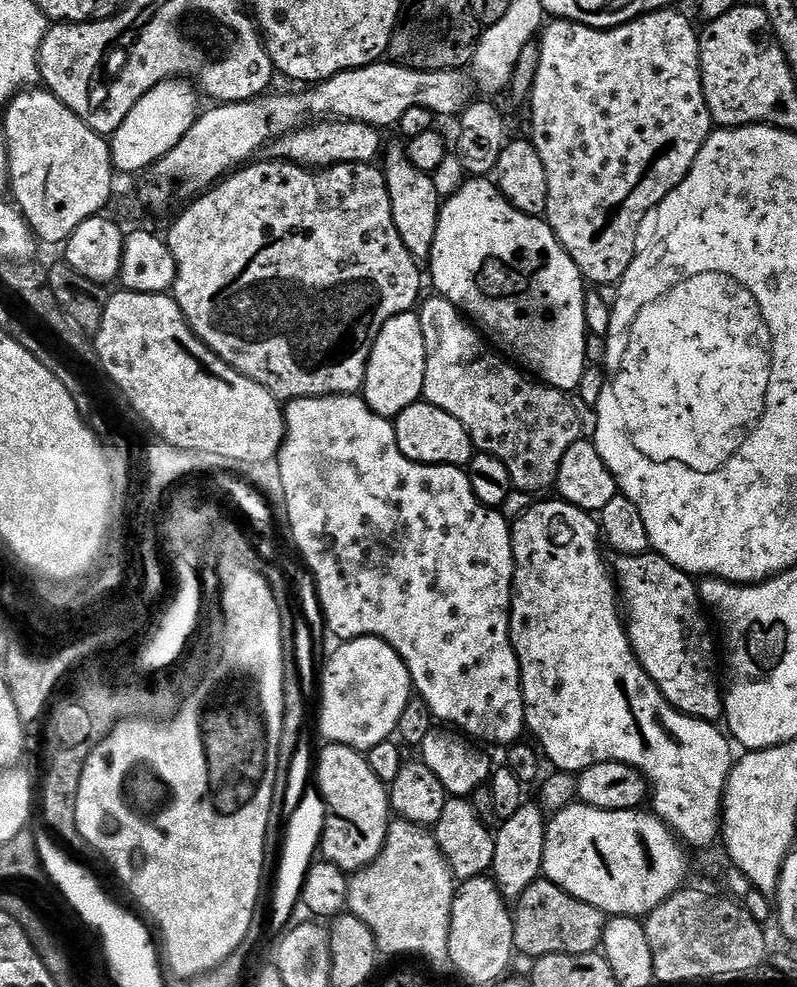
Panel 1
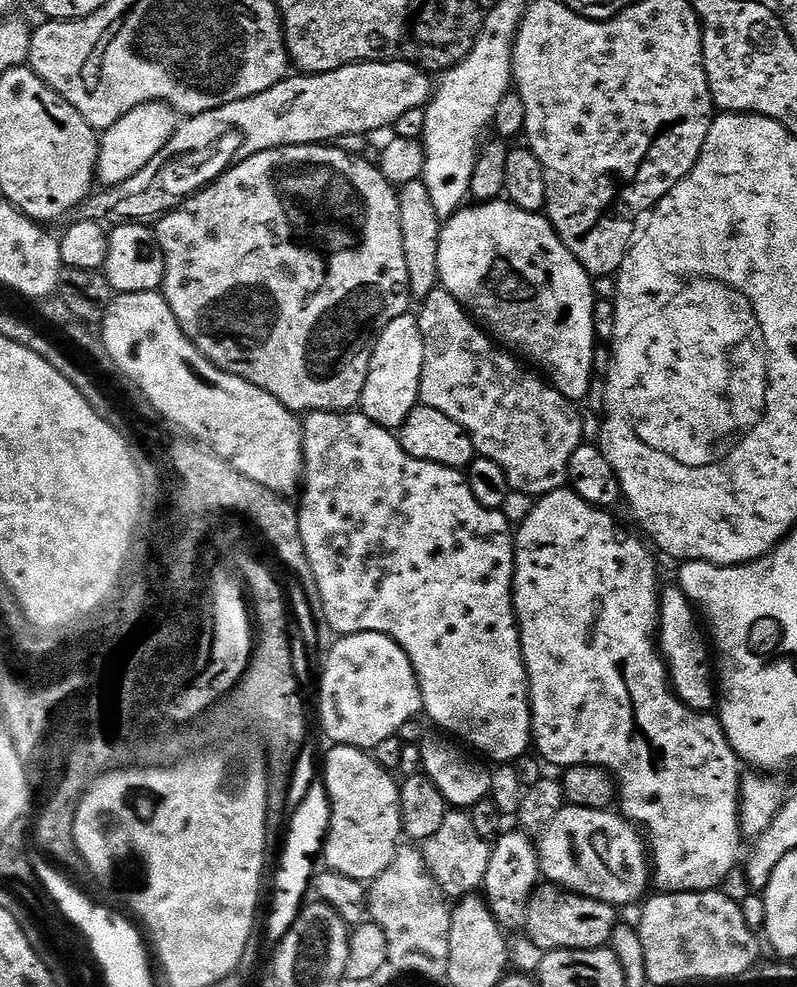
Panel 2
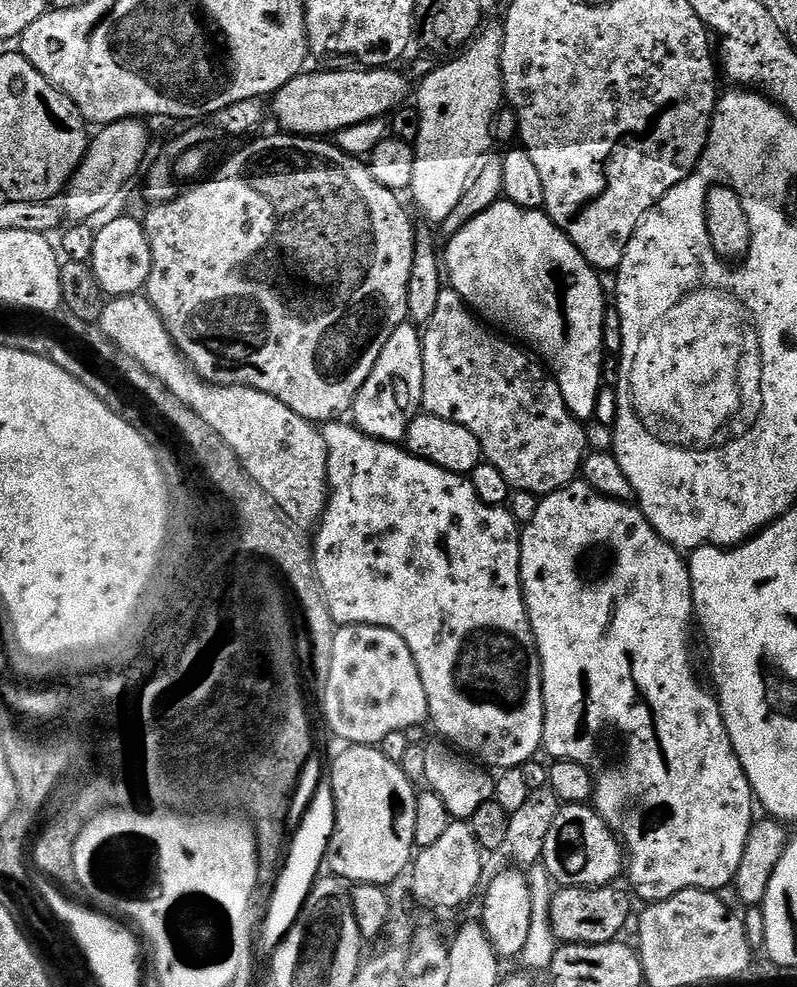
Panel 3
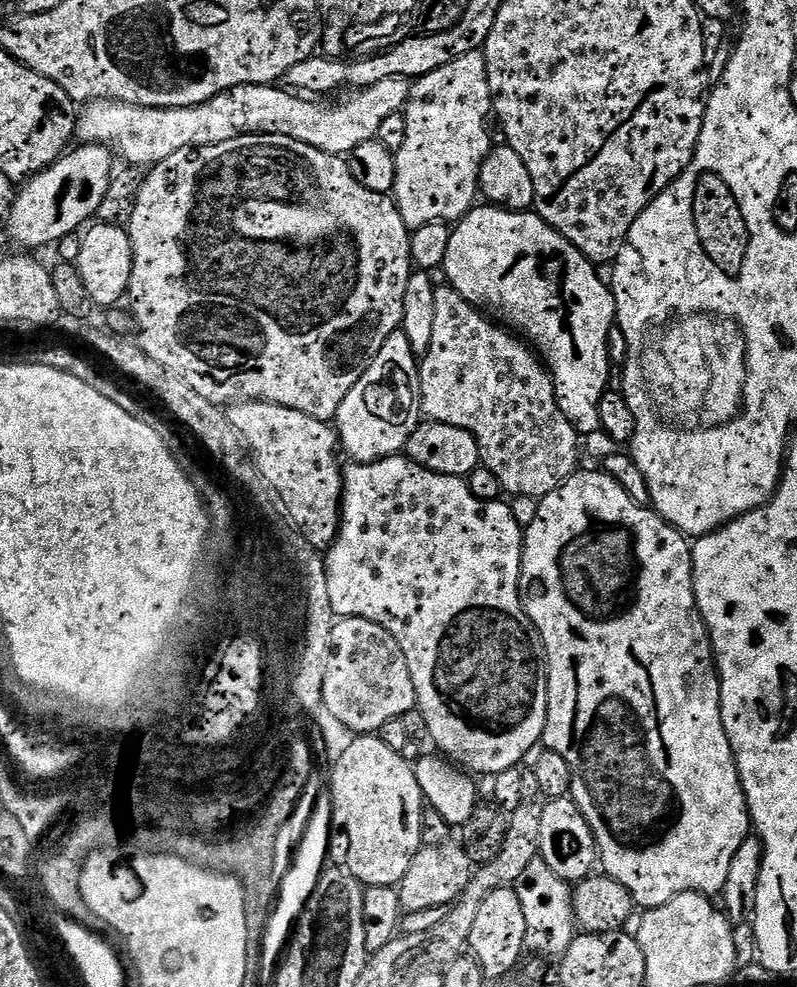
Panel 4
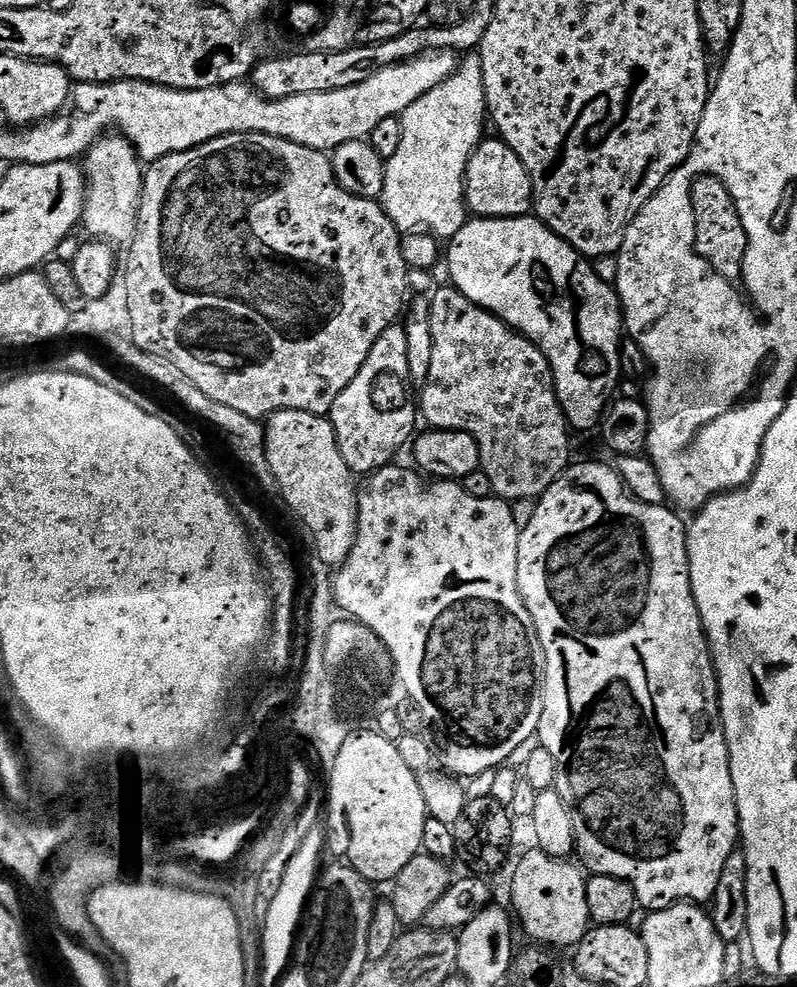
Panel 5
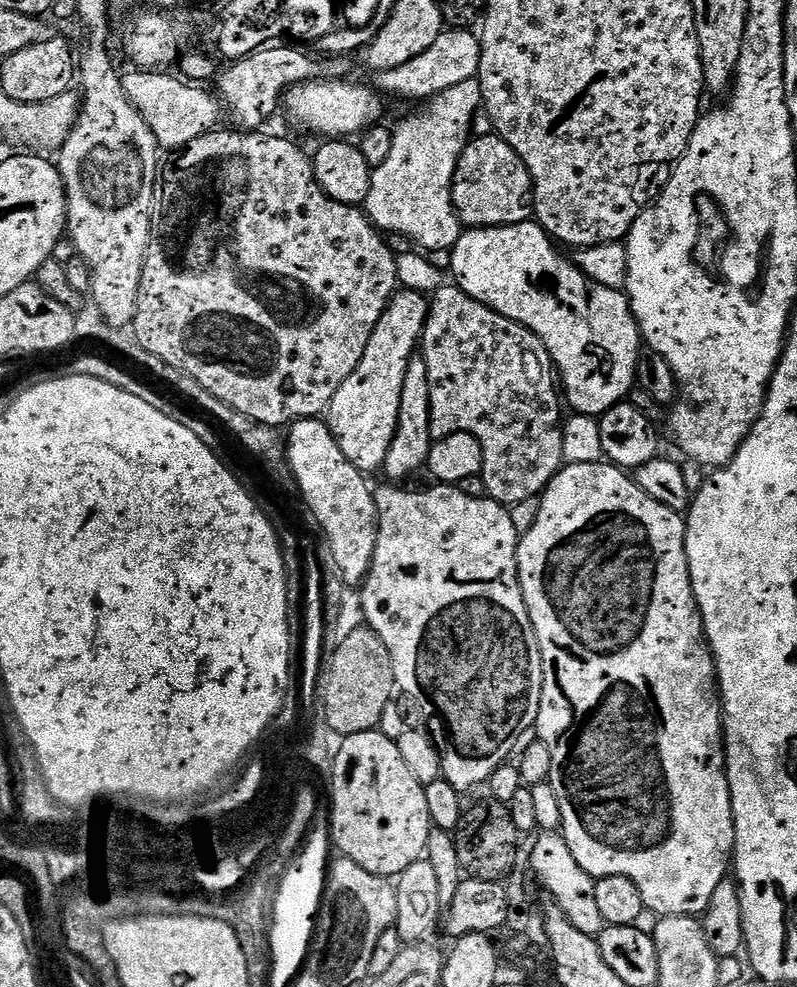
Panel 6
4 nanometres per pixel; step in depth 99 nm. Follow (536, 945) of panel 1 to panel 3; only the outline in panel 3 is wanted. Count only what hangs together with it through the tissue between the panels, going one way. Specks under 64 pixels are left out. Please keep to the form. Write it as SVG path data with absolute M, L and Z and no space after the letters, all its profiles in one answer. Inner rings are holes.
M603 884L600 888L557 887L549 906L549 920L555 939L560 944L608 944L611 940L620 940L625 919L634 908L634 902L627 891L624 893L616 887L620 886Z

